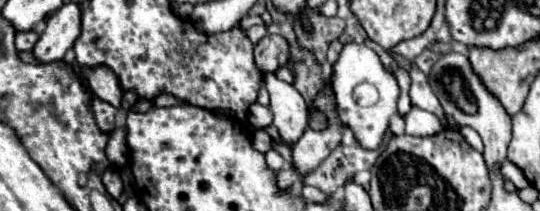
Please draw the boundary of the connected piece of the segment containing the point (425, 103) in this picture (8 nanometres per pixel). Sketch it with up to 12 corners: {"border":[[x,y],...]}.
{"border":[[410,64],[412,104],[436,114],[446,126],[440,100],[428,76]]}

